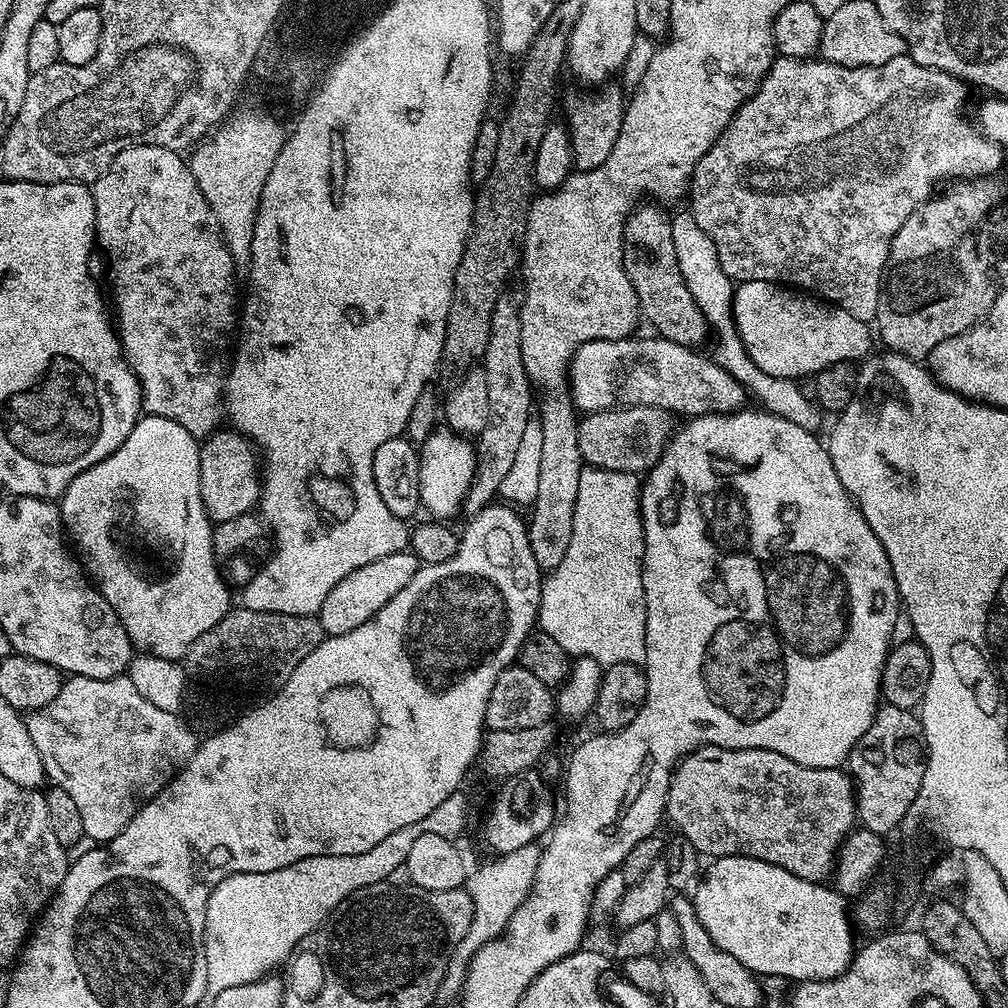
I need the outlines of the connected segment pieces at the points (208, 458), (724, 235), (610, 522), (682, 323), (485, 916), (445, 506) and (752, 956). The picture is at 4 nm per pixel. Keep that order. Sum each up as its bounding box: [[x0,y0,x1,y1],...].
[[200,430,262,524],[690,54,1005,321],[538,467,646,666],[624,203,709,349],[466,844,541,938],[418,430,476,522],[694,856,854,982]]

